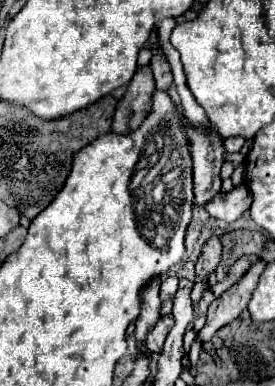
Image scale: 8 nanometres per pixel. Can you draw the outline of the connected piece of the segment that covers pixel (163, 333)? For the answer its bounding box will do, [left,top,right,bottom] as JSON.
[147,316,173,352]

